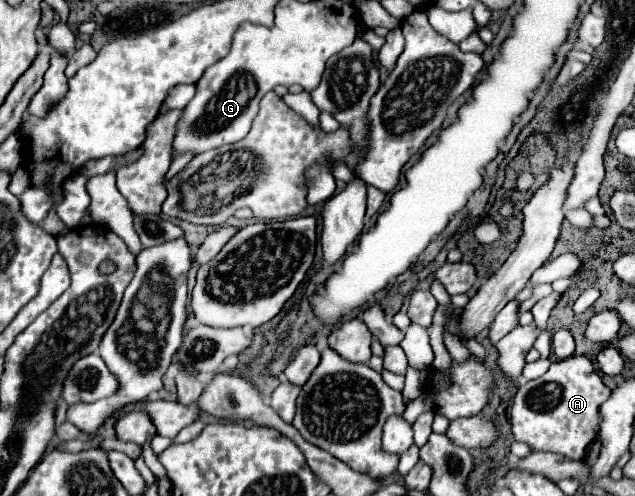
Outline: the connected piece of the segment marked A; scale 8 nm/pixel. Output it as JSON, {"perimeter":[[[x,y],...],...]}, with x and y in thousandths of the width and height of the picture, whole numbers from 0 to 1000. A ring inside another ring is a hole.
{"perimeter":[[[898,718],[866,734],[863,750],[816,782],[803,827],[806,875],[816,891],[828,891],[838,907],[876,911],[898,927],[917,927],[920,907],[939,887],[942,819],[957,802],[957,782],[935,750],[923,718]]]}

